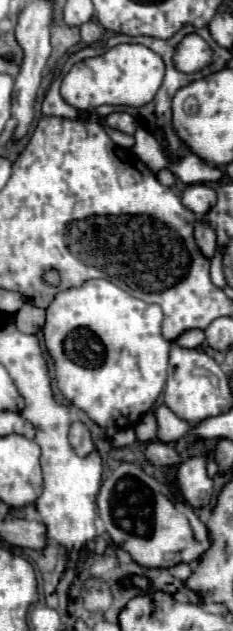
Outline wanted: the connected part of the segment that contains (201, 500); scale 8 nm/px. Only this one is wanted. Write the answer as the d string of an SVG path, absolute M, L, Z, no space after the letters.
M206 456L184 460L176 468L176 482L192 508L202 508L212 500L212 478L206 472Z

